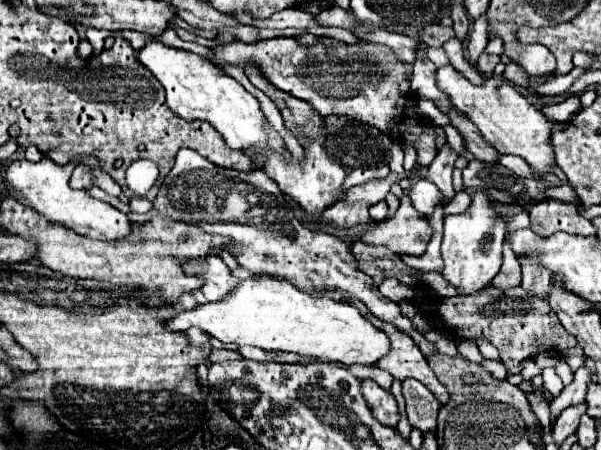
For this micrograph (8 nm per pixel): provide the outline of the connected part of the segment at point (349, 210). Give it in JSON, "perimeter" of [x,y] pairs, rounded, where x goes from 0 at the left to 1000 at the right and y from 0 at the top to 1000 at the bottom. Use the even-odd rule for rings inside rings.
{"perimeter":[[[647,382],[644,396],[614,400],[607,409],[587,413],[584,422],[577,422],[577,436],[564,453],[554,453],[551,462],[541,467],[537,493],[567,507],[584,507],[591,498],[617,498],[614,458],[627,453],[631,444],[641,444],[654,409],[664,409],[671,396],[687,400],[691,391],[694,391],[691,382],[671,382],[671,387]]]}

